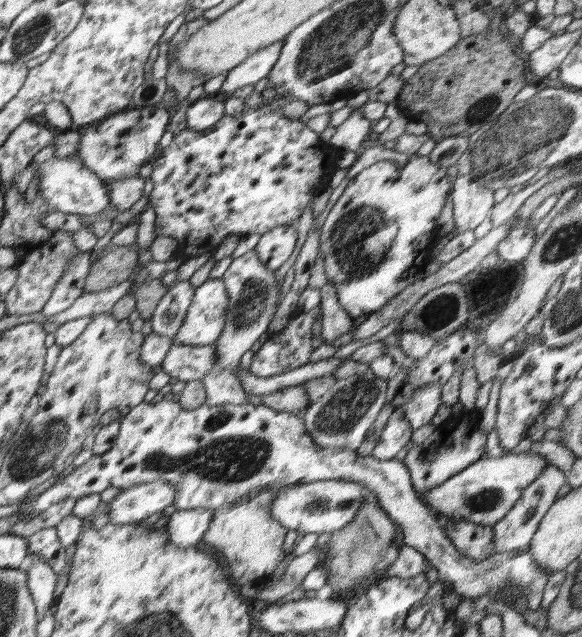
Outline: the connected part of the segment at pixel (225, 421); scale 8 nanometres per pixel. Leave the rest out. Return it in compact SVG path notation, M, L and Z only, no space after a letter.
M162 400L157 404L146 402L138 404L119 421L119 436L112 448L102 455L93 455L90 460L75 468L73 472L60 479L53 486L44 490L40 495L30 500L23 501L19 514L42 514L44 510L52 507L60 500L72 498L75 501L88 494L100 494L106 488L115 486L119 489L134 487L139 484L164 481L178 487L178 494L174 505L176 510L188 510L195 508L216 509L224 504L230 504L248 495L251 491L264 489L280 489L288 484L314 482L328 479L346 479L358 481L369 488L371 494L381 504L382 510L387 514L388 520L396 524L400 530L400 542L418 550L424 555L428 563L438 570L442 581L453 584L453 590L464 597L480 596L490 590L504 588L504 586L522 586L528 594L527 608L536 611L544 588L548 584L548 578L553 574L534 561L530 551L518 556L510 557L508 552L494 553L492 557L478 561L472 557L466 557L453 546L442 528L442 522L436 517L436 512L429 509L424 501L414 491L410 469L404 462L396 459L380 461L372 456L365 458L351 451L336 451L334 448L320 448L314 444L312 438L305 432L305 420L302 415L289 412L278 412L276 409L259 406L224 404L223 406L210 407L202 404L194 410L181 409L179 403L172 400Z

